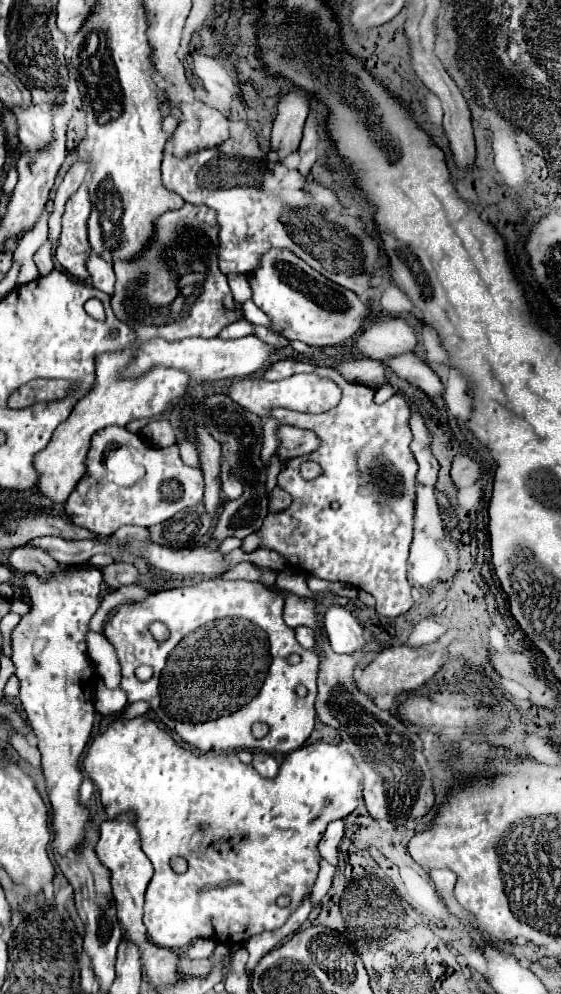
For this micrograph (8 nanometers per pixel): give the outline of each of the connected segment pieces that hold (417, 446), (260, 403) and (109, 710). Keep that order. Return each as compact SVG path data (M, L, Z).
M412 414L410 426L412 426L412 434L414 434L414 440L412 440L410 448L412 448L414 456L416 456L418 466L420 466L418 474L416 474L416 480L422 486L434 486L436 484L436 476L438 476L438 462L432 456L430 448L426 446L430 434L428 434L428 430L424 426L424 418L420 414Z
M296 374L278 382L266 382L260 378L242 378L242 380L234 380L234 384L230 386L230 394L228 394L236 404L240 404L242 408L258 414L258 416L268 416L268 410L274 406L280 408L288 408L288 410L296 410L296 412L308 412L308 414L322 414L332 410L338 400L340 400L340 388L328 380L328 378L320 378L316 374Z
M98 682L96 684L96 690L94 690L94 708L106 716L106 714L112 714L116 716L118 712L122 712L126 708L128 700L126 700L126 694L122 692L122 688L116 688L116 690L110 690L104 686L104 682Z

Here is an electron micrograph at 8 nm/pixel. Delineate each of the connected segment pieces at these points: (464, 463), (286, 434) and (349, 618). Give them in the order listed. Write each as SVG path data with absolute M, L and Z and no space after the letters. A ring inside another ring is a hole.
M456 456L452 460L452 470L450 470L450 478L454 482L456 488L464 488L464 486L472 486L478 480L478 470L480 464L474 462L468 456Z
M278 426L278 458L288 460L292 456L302 456L306 452L314 452L318 448L318 438L312 432L294 428L294 426Z
M334 604L328 608L324 616L324 626L328 630L332 650L338 654L358 654L368 644L358 620L342 606Z

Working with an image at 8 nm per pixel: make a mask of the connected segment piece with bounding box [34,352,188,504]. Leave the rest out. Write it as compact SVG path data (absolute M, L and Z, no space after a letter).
M102 354L96 360L96 386L80 398L72 410L72 416L62 422L50 440L50 444L34 456L34 468L38 472L38 492L52 500L52 504L64 504L78 480L86 474L86 452L90 448L90 438L94 432L106 426L126 426L132 420L152 418L166 410L166 406L180 398L186 392L188 376L170 368L154 368L140 376L140 380L122 380L116 374L122 370L122 364L130 360L132 354Z

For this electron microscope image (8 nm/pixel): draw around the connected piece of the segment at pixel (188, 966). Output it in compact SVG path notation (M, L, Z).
M182 958L180 960L180 972L186 976L204 976L210 972L210 958L204 960L190 960L190 958Z

